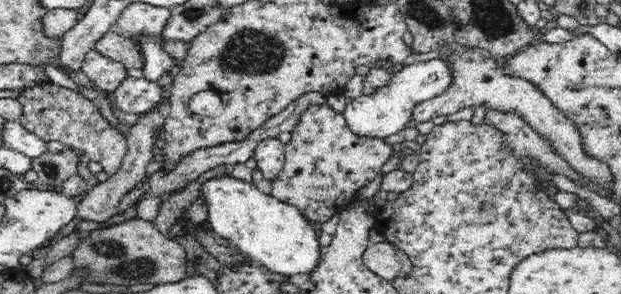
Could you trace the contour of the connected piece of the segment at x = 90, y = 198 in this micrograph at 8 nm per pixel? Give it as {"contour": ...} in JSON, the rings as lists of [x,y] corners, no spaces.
{"contour":[[[166,109],[154,110],[146,116],[140,116],[139,123],[131,126],[130,134],[127,138],[127,152],[123,159],[122,167],[106,182],[99,183],[96,187],[77,199],[77,218],[80,221],[88,223],[98,223],[104,225],[108,223],[117,214],[116,208],[120,204],[120,200],[128,193],[132,192],[135,187],[145,178],[147,168],[150,162],[155,159],[157,149],[152,145],[152,128],[163,126],[165,121]]]}

